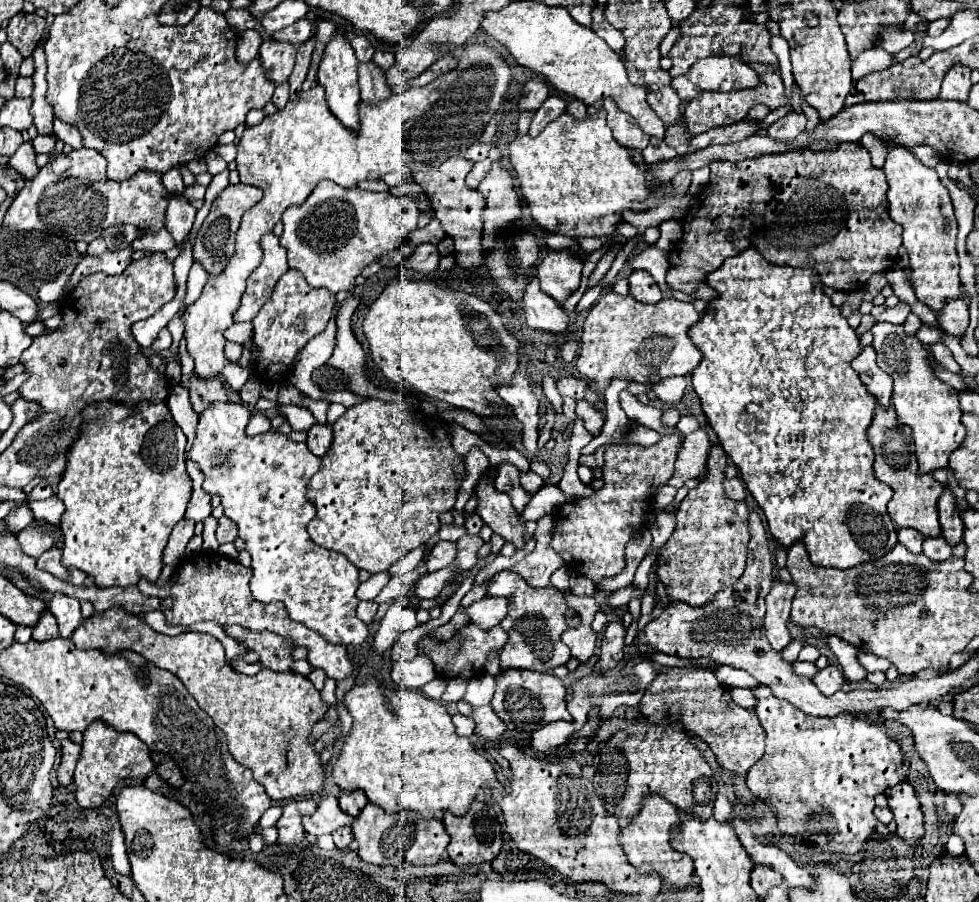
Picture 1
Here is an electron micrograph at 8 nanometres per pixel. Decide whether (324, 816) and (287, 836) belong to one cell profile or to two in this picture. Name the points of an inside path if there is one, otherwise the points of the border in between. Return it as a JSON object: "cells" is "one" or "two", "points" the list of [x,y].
{"cells":"two","points":[[308,837],[307,832],[304,830],[304,827],[302,826],[302,820],[306,816],[311,816],[312,814],[314,814],[317,805]]}

